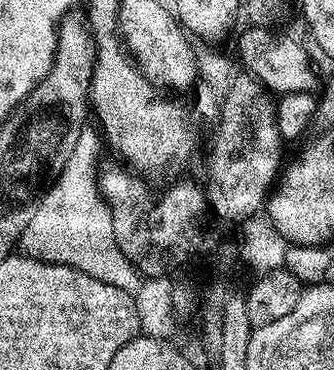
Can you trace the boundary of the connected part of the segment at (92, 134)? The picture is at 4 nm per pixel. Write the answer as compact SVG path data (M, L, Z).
M90 124L83 126L80 140L76 140L76 148L72 148L72 156L68 156L68 164L64 164L64 168L51 181L54 183L50 191L37 199L32 220L28 220L28 228L24 228L22 233L20 250L23 255L40 262L75 266L96 280L104 280L104 284L122 289L123 286L130 286L130 282L140 275L124 252L120 252L112 228L110 207L100 197L100 165L94 159L98 142L100 146L99 131Z

